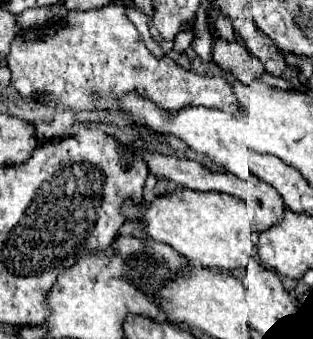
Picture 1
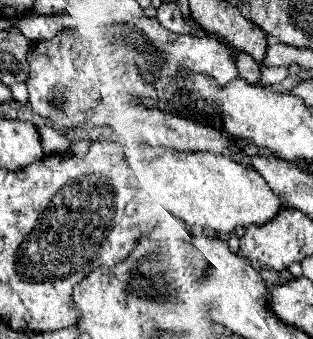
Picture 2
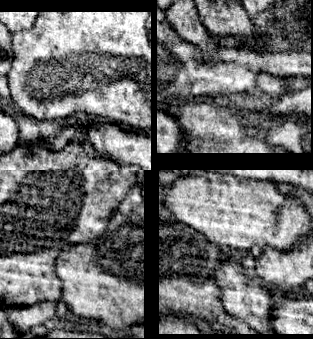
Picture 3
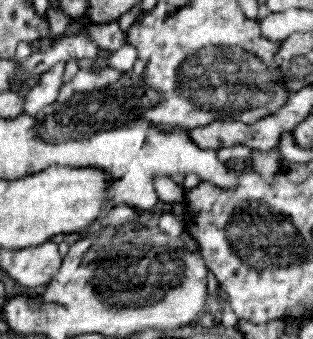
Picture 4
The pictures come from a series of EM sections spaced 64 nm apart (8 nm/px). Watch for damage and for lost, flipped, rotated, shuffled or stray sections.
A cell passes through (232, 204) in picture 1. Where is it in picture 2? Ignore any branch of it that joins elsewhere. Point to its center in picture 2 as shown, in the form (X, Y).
(209, 191)

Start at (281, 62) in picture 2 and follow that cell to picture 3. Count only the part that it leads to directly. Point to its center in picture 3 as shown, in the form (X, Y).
(135, 85)

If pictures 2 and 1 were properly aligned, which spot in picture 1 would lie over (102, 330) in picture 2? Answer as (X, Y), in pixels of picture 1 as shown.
(87, 322)

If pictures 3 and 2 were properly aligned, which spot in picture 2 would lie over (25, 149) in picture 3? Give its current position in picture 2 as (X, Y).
(45, 162)

